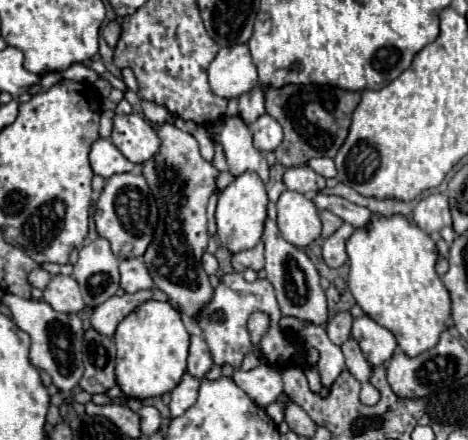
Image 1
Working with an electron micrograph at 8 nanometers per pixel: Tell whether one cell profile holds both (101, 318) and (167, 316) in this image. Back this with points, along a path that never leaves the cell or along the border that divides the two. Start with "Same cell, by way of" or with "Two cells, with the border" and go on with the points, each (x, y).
Two cells, with the border (113, 337), (118, 324), (140, 304), (151, 299), (164, 302), (169, 301)

